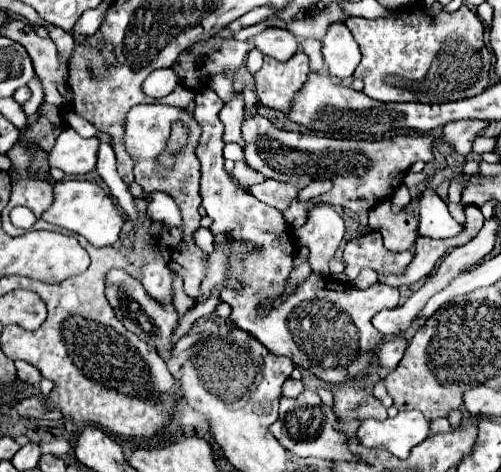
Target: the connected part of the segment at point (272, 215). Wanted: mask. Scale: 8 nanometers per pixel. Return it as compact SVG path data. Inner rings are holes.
M210 87L196 89L194 93L194 117L202 125L202 137L196 147L196 155L202 163L200 197L202 207L214 219L214 225L210 229L218 243L242 239L260 245L258 251L252 251L242 261L232 261L228 269L228 275L238 279L244 287L242 293L236 293L228 287L220 291L222 301L226 301L232 307L230 321L242 331L254 335L260 343L266 345L270 353L290 357L294 365L312 371L318 379L322 379L328 385L342 385L344 381L362 377L370 367L376 349L384 341L384 335L376 331L370 321L378 311L398 307L398 289L378 283L370 289L360 291L350 283L310 275L284 305L272 309L268 315L260 315L258 309L266 305L266 297L270 293L268 275L290 275L290 271L294 269L292 259L298 245L292 229L284 225L284 217L280 217L280 211L260 203L254 195L250 195L226 173L222 157L224 125L218 117L220 109L224 107L222 99ZM312 301L318 301L318 307L300 307L302 303Z

